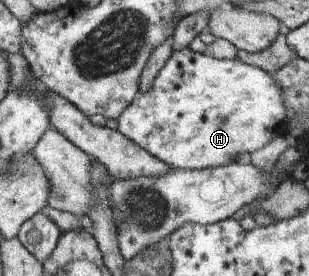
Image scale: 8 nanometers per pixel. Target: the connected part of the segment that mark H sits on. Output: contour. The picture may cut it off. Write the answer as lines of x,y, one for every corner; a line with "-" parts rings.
185,48
174,52
153,87
146,94
139,94
122,113
118,130
173,169
217,168
238,158
245,159
248,153
263,147
282,132
290,119
285,99
278,82
266,70
244,64
237,57
217,59
209,53
200,54

